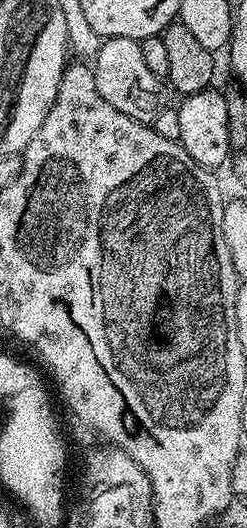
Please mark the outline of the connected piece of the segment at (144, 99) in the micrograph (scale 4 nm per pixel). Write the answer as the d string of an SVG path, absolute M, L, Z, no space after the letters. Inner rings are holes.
M108 38L103 41L102 46L98 50L98 54L92 59L92 69L94 79L96 80L96 92L100 92L100 96L104 96L104 100L108 100L108 104L112 104L112 108L116 108L120 112L124 112L124 116L132 116L138 122L147 124L153 123L158 111L163 109L162 102L162 86L164 90L163 79L156 76L156 72L152 72L152 68L148 68L148 64L144 61L144 52L142 51L141 41L137 38Z

